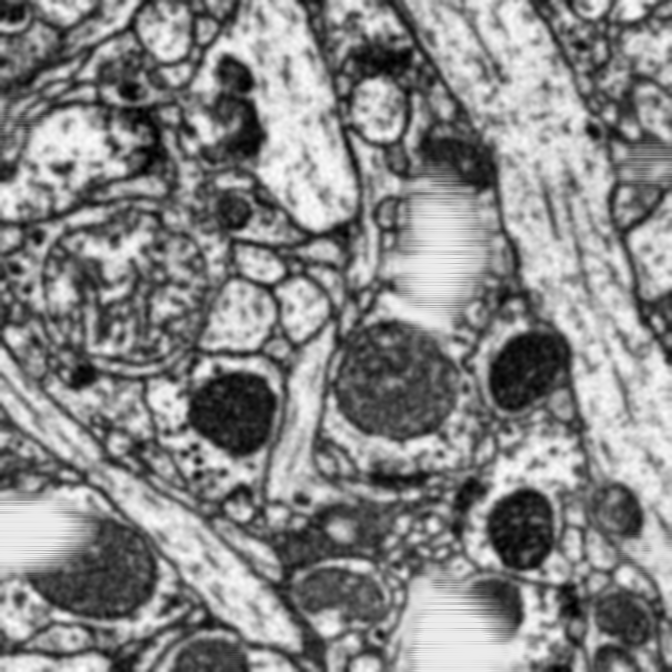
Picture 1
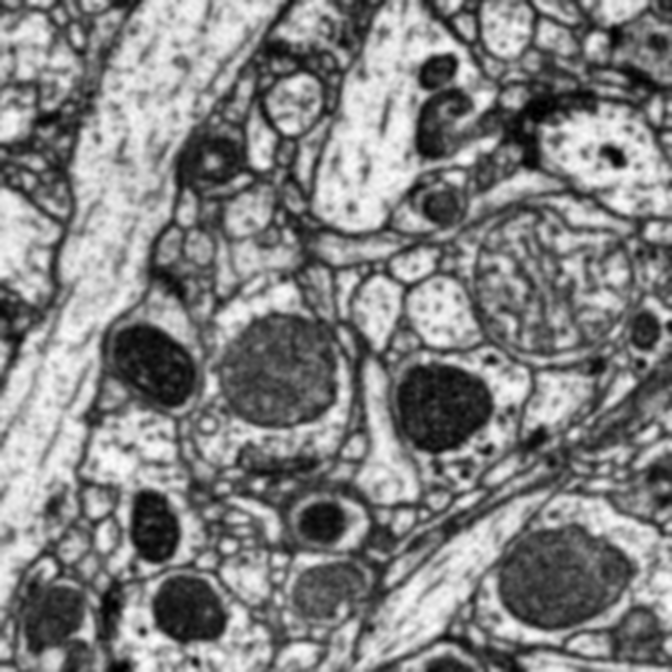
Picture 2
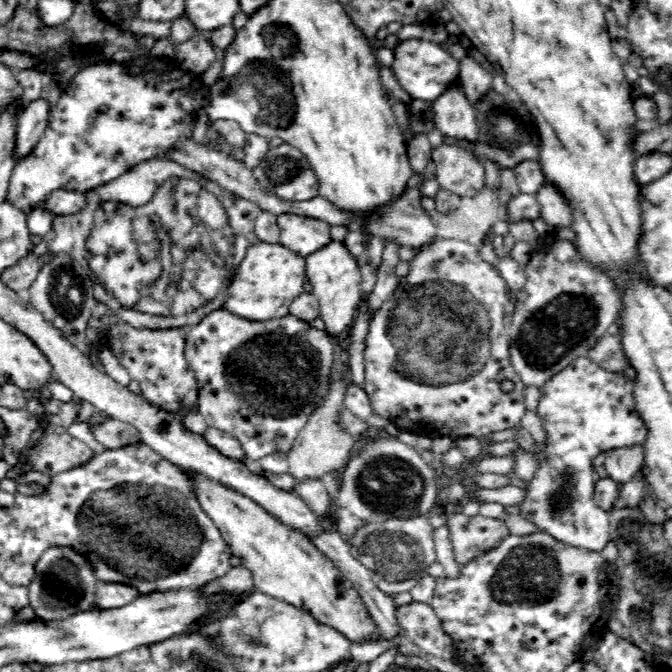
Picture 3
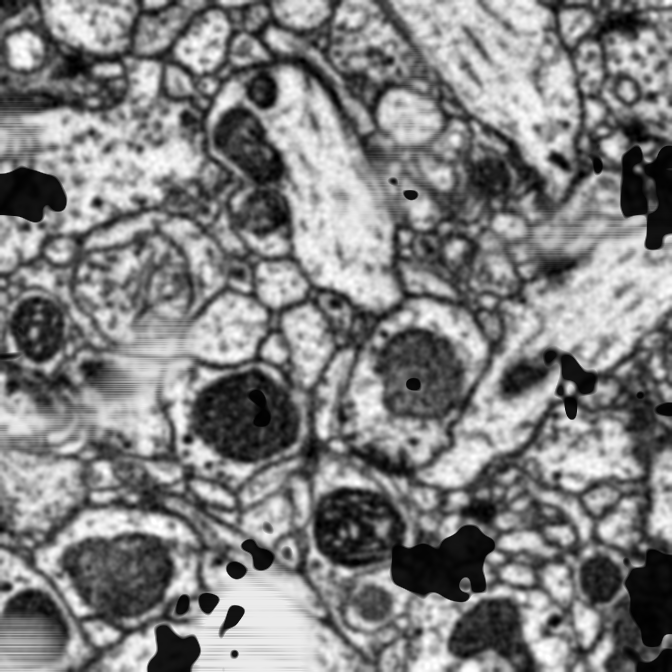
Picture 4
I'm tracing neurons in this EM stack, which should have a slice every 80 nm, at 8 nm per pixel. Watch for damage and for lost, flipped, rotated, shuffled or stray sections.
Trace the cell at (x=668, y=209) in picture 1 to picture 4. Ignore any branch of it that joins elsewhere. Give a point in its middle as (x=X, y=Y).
(x=567, y=327)

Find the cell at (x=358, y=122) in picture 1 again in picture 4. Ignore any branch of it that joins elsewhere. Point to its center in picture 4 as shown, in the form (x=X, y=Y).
(x=413, y=120)

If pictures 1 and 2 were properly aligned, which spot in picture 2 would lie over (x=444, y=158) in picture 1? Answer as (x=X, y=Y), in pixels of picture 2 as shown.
(x=236, y=150)

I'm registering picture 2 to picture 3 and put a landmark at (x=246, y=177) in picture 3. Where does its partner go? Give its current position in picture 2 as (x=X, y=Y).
(x=465, y=211)

